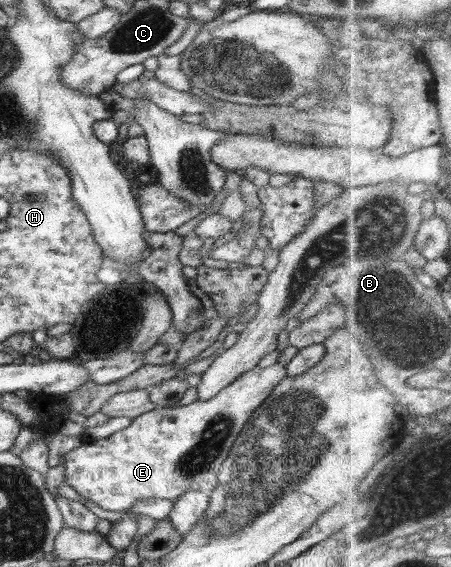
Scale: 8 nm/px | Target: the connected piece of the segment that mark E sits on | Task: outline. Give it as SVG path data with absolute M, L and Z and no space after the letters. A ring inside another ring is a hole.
M280 362L265 368L257 365L207 401L199 399L188 405L171 408L156 406L135 417L128 427L109 437L81 443L79 447L65 453L64 483L107 511L127 512L136 501L145 498L165 498L175 502L189 491L210 494L217 487L221 464L228 458L233 442L238 439L247 419L255 409L260 409L263 401L287 376L287 368Z

